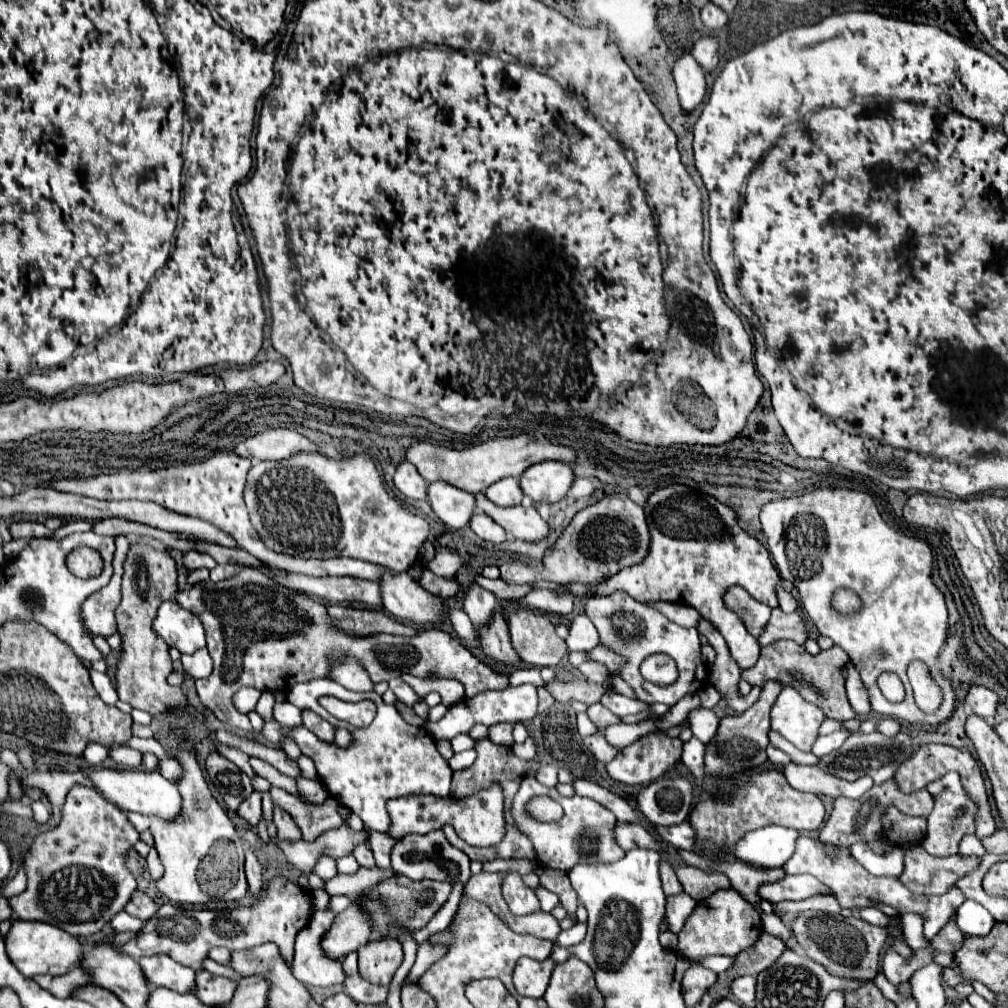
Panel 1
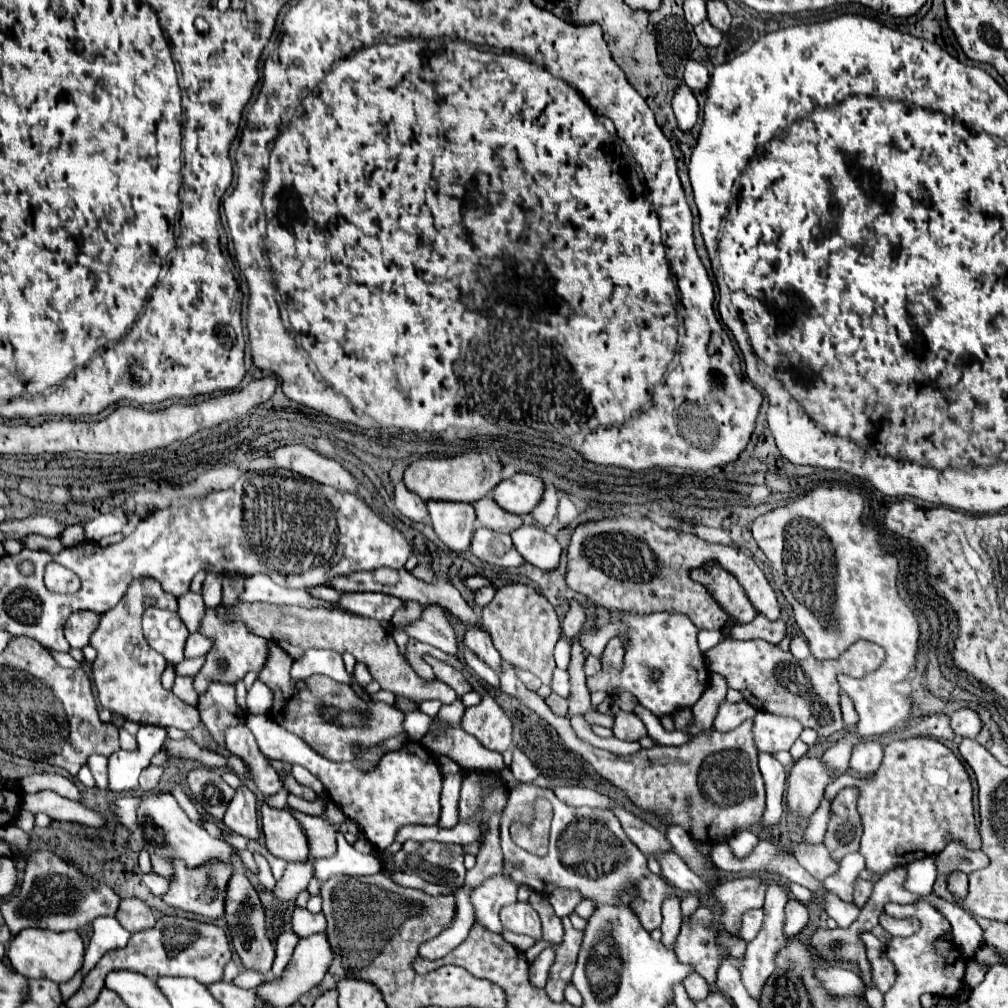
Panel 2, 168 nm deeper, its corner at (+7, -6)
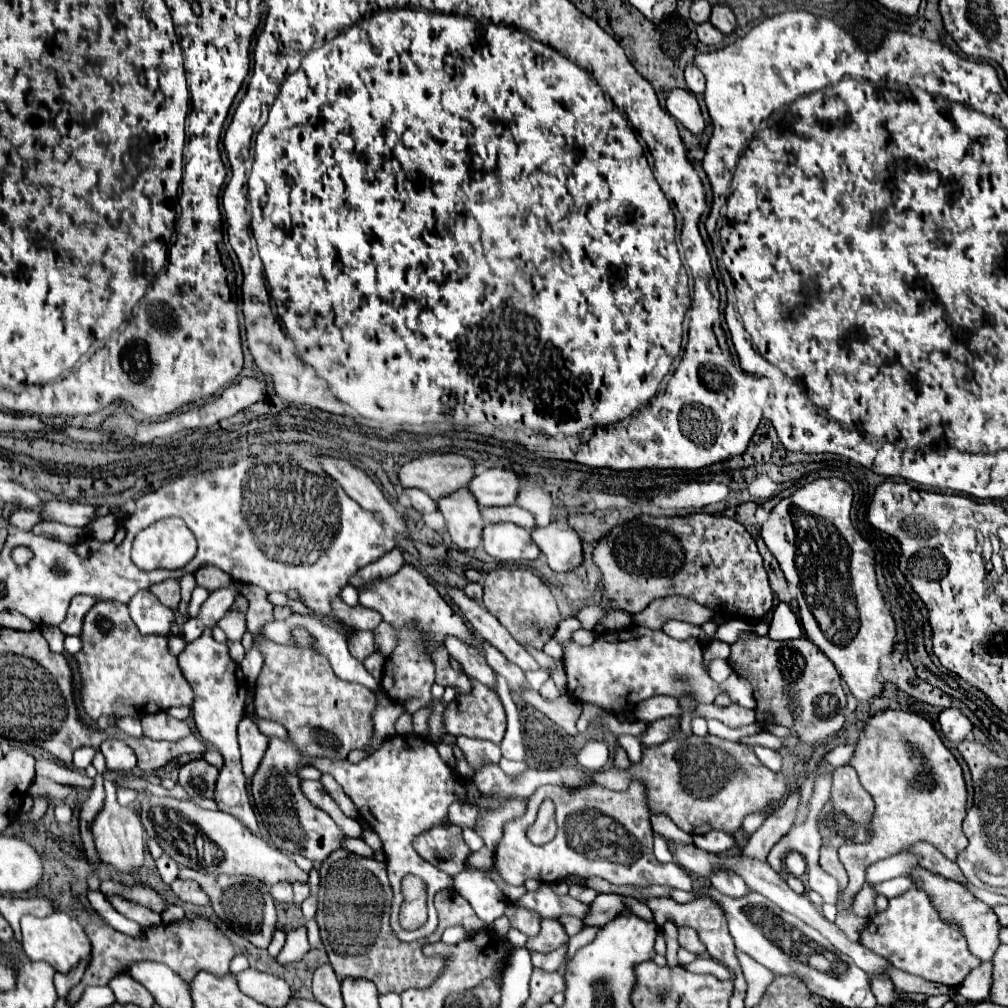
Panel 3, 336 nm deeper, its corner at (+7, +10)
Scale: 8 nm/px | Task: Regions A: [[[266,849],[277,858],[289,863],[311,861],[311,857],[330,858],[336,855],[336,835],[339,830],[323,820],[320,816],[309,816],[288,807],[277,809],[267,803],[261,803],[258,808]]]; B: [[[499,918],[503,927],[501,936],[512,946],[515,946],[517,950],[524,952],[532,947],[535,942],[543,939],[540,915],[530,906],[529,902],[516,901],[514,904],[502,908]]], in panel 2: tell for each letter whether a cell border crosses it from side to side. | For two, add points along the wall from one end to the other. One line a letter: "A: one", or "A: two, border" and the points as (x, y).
A: two, border (291, 809), (291, 813), (306, 834), (311, 856)
B: two, border (503, 929), (527, 935), (535, 941)

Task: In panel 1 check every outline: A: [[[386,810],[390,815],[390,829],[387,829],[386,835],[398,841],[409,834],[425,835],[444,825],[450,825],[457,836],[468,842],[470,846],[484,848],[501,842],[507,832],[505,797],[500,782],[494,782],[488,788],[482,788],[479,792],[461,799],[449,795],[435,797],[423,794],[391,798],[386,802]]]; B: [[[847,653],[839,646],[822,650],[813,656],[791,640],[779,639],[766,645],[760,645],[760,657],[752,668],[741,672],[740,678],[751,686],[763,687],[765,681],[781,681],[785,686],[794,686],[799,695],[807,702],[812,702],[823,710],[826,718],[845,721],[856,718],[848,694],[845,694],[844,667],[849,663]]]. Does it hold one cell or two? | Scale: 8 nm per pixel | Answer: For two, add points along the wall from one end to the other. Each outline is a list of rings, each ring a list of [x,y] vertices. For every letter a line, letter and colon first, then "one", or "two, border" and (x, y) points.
A: one
B: one

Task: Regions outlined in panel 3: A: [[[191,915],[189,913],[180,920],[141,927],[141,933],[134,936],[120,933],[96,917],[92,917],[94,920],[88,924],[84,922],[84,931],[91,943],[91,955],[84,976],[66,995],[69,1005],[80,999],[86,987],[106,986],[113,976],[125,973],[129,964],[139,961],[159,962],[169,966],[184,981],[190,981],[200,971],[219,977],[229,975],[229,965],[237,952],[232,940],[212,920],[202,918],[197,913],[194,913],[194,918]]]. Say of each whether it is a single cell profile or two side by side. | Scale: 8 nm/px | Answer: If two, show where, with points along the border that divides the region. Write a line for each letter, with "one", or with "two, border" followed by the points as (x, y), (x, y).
A: one

